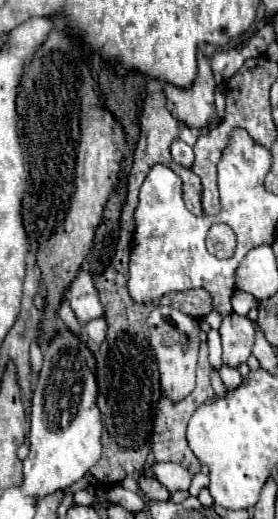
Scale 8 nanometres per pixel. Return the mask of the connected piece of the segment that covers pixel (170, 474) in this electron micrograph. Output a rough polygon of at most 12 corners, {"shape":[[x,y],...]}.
{"shape":[[152,463],[140,475],[158,479],[170,493],[194,477],[180,463]]}

